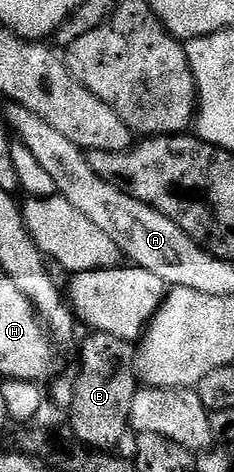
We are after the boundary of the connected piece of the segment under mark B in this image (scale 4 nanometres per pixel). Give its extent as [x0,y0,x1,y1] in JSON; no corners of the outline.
[69,332,137,450]

